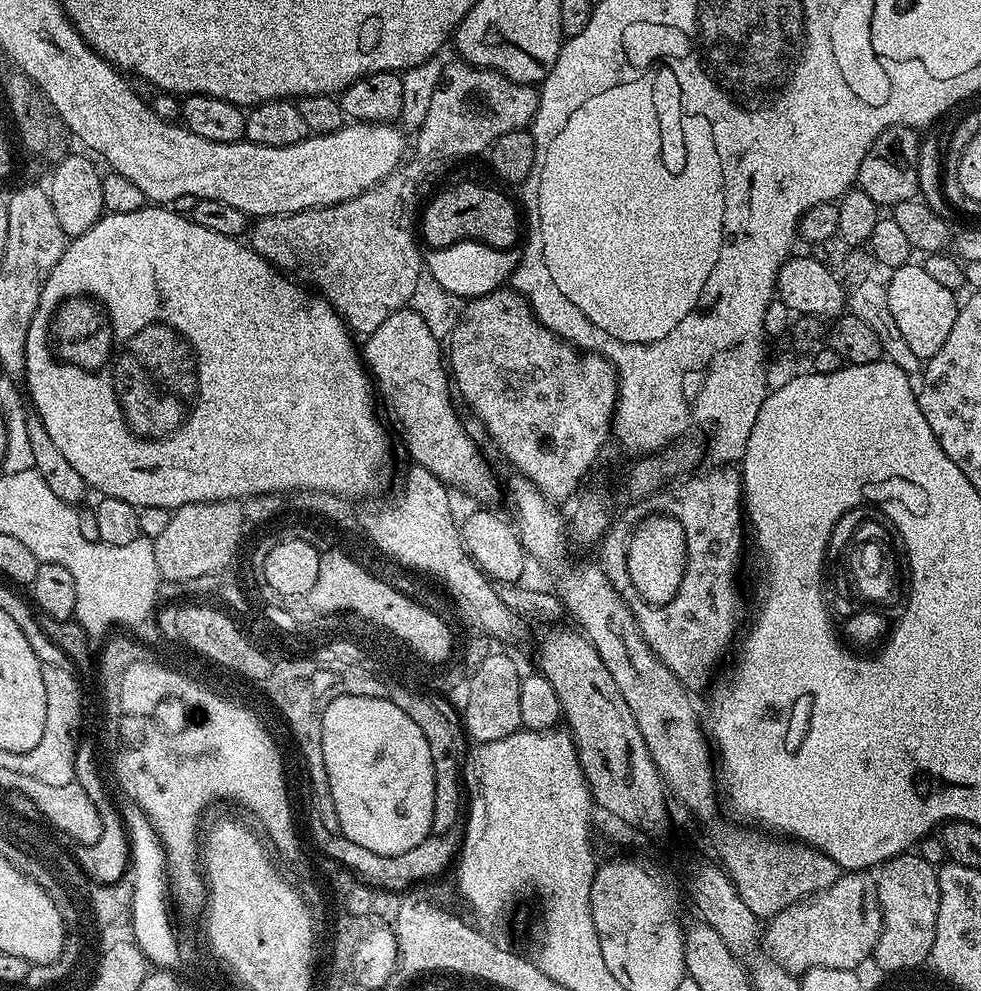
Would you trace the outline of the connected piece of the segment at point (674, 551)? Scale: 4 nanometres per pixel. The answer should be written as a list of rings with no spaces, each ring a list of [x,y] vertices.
[[[657,512],[646,517],[629,535],[625,553],[627,556],[627,574],[631,589],[636,591],[641,600],[652,605],[668,605],[678,592],[685,576],[685,562],[688,560],[686,554],[685,530],[681,523],[672,516]]]

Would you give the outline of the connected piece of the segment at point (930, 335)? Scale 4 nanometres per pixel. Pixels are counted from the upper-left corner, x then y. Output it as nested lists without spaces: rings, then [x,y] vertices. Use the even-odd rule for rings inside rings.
[[[909,262],[892,269],[892,277],[888,283],[888,305],[898,330],[902,330],[902,338],[906,338],[906,343],[910,345],[910,350],[914,350],[914,354],[918,354],[922,362],[927,362],[931,356],[938,354],[938,350],[942,350],[942,342],[946,342],[950,329],[954,327],[958,296],[930,278],[930,274],[926,274],[919,263]]]

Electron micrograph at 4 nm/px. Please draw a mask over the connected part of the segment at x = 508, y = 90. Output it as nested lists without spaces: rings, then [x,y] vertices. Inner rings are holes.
[[[463,62],[444,64],[444,76],[440,79],[438,90],[430,101],[430,110],[426,113],[426,122],[415,133],[414,148],[424,148],[424,152],[454,152],[459,158],[487,153],[492,143],[510,131],[527,129],[536,119],[540,105],[540,93],[533,85],[519,84],[502,73],[489,68],[476,68]]]

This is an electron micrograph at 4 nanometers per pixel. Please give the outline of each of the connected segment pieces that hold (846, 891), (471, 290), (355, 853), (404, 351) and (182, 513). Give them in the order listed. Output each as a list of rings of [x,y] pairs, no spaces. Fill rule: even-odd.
[[[845,871],[826,890],[809,899],[786,906],[767,921],[762,944],[778,966],[793,974],[812,968],[856,970],[876,951],[880,937],[880,903],[876,897],[876,877],[871,871]]]
[[[476,241],[454,243],[448,247],[427,249],[424,266],[453,297],[469,300],[503,287],[512,277],[512,272],[521,261],[521,247],[496,248]]]
[[[455,831],[429,834],[414,850],[406,850],[406,854],[374,854],[374,850],[366,850],[366,846],[358,846],[358,842],[350,842],[339,834],[324,836],[320,840],[319,851],[330,859],[336,860],[343,868],[347,868],[360,882],[370,887],[381,888],[394,893],[407,893],[407,888],[420,884],[423,880],[432,880],[444,871],[453,867],[462,843],[461,837]]]
[[[405,306],[386,318],[381,326],[366,337],[366,344],[362,346],[362,358],[372,377],[375,387],[379,392],[383,407],[392,408],[392,416],[400,427],[400,436],[404,439],[404,448],[413,456],[419,467],[430,470],[449,489],[460,489],[470,499],[475,500],[480,506],[496,506],[500,500],[502,484],[496,481],[492,468],[488,465],[486,457],[480,453],[478,445],[472,441],[470,433],[464,429],[456,408],[452,405],[454,392],[450,387],[450,372],[446,367],[446,356],[442,351],[441,341],[436,340],[430,332],[426,321],[416,313],[411,306]]]
[[[238,500],[218,502],[194,502],[172,512],[166,530],[152,541],[154,562],[165,580],[187,581],[223,573],[232,564],[240,539],[244,536],[246,521],[242,514],[242,503]]]

